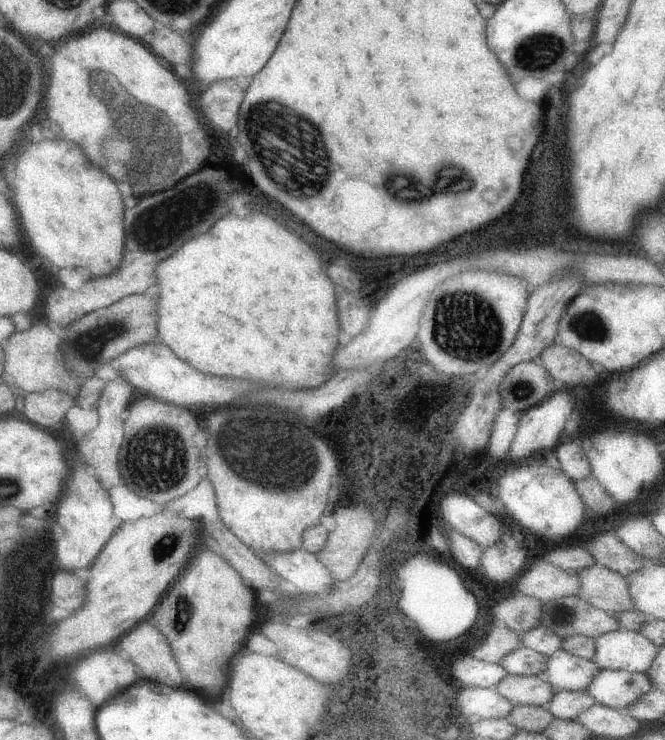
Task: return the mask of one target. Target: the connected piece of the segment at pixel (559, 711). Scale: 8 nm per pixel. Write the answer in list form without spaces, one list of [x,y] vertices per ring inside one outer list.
[[[557,692],[547,704],[547,710],[555,720],[575,720],[583,710],[595,704],[597,700],[589,692]]]

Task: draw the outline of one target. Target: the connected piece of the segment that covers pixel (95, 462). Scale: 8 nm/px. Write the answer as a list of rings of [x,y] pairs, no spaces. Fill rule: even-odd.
[[[119,376],[115,382],[109,382],[109,386],[103,392],[101,406],[97,408],[101,412],[99,428],[95,432],[87,434],[87,438],[77,444],[77,448],[81,450],[81,458],[87,462],[89,472],[93,476],[97,476],[109,492],[111,492],[113,486],[123,484],[123,476],[121,476],[121,470],[119,470],[119,452],[123,450],[123,442],[125,442],[125,436],[127,436],[127,428],[125,428],[127,410],[131,408],[133,400],[137,396],[139,396],[139,392],[135,390],[135,386],[129,380],[125,380],[123,376]]]

